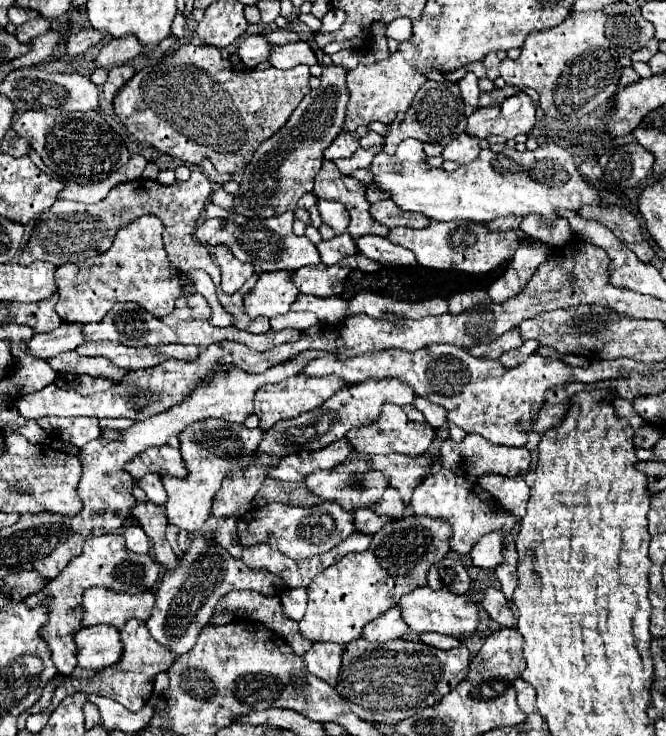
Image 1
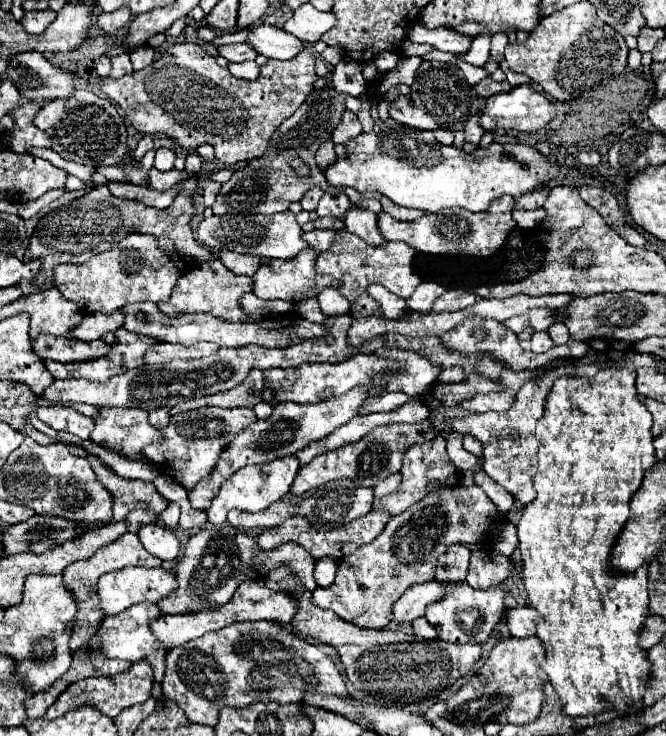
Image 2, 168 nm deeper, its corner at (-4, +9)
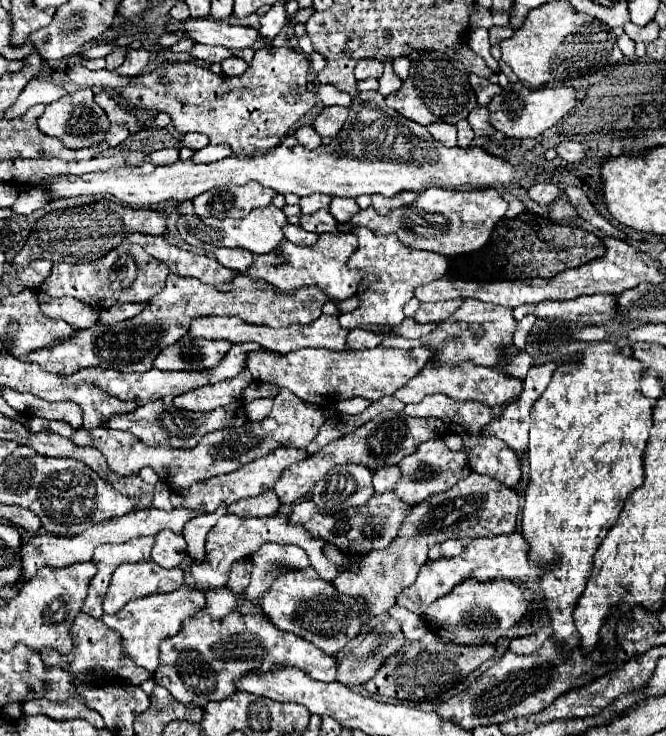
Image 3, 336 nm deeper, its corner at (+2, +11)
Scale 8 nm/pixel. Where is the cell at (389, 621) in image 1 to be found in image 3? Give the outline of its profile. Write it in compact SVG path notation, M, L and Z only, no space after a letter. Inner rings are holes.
M510 532L506 536L474 538L474 540L470 540L470 544L464 548L464 552L460 556L428 560L420 568L416 582L398 596L398 606L408 608L410 612L416 612L422 616L424 610L434 600L452 592L452 588L456 584L460 584L462 580L468 580L468 578L476 578L480 582L486 582L486 580L526 580L526 578L540 578L540 576L542 576L542 568L538 568L538 564L530 564L526 540L522 540L520 532Z

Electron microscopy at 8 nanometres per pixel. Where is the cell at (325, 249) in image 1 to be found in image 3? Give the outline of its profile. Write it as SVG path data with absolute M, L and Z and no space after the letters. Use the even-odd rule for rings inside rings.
M284 224L282 232L284 232L286 240L290 240L290 242L294 242L298 246L312 246L318 240L316 234L306 232L302 226L294 226L294 224Z

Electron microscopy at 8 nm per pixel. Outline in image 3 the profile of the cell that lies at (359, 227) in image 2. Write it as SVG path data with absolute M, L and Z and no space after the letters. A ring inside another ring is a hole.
M332 198L328 210L338 222L348 222L360 208L352 198Z

